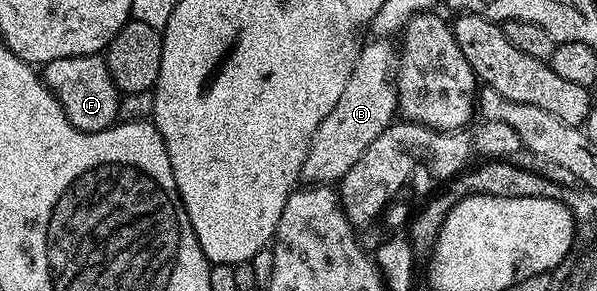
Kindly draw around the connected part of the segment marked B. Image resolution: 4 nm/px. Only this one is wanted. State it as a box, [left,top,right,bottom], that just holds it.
[301,38,398,185]

